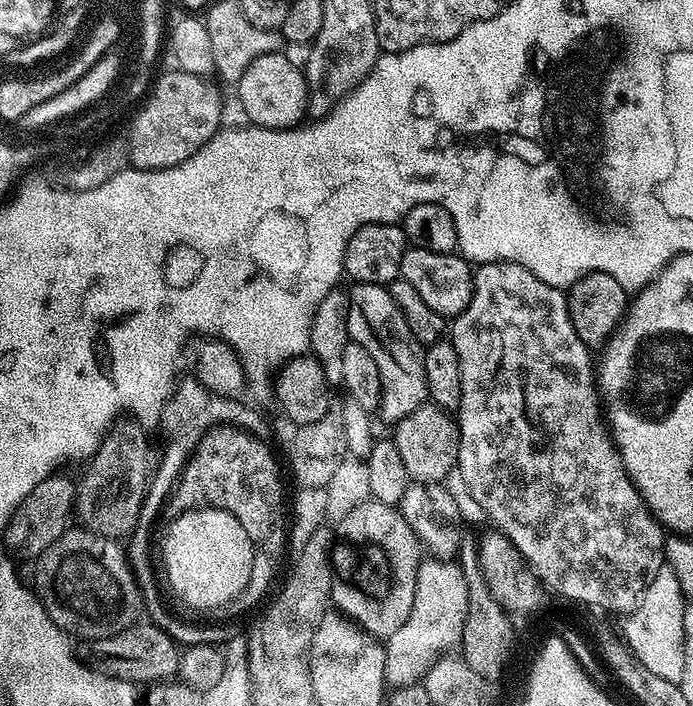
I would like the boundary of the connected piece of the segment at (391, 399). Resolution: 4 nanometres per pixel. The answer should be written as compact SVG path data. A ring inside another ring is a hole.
M353 283L351 287L348 292L348 335L351 343L366 346L370 358L378 362L378 374L382 374L378 416L390 422L400 421L428 400L424 348L414 334L410 334L402 310L398 310L385 285Z

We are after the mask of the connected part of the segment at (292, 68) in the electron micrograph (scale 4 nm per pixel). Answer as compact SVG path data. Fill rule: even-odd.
M267 52L265 56L254 58L235 85L234 89L240 95L240 108L248 115L249 125L257 128L294 128L305 119L303 116L308 112L308 79L301 65L296 65L282 52Z

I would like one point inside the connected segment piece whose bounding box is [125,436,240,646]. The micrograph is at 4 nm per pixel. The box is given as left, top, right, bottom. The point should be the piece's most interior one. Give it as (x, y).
(177, 449)

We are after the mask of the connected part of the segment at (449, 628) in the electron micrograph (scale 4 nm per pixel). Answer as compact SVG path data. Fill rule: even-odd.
M435 558L421 559L410 618L403 620L385 643L388 644L384 648L382 661L385 681L393 689L421 683L428 669L459 645L467 609L466 578L459 563Z

